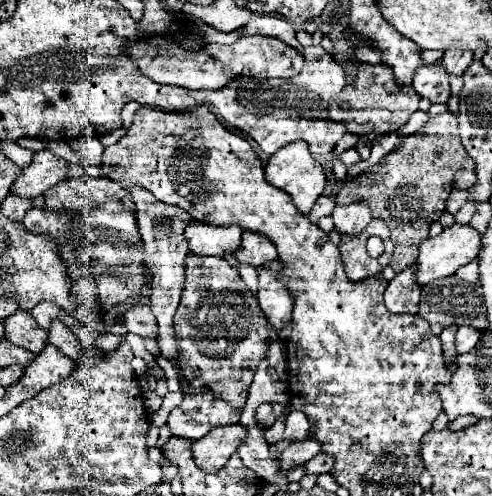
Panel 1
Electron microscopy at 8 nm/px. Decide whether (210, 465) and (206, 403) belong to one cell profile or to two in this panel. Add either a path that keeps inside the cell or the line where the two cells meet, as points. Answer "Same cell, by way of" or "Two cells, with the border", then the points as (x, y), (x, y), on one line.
Two cells, with the border (193, 442), (196, 442), (197, 440), (199, 440), (199, 438), (203, 438), (203, 436), (211, 432), (213, 428), (239, 423)

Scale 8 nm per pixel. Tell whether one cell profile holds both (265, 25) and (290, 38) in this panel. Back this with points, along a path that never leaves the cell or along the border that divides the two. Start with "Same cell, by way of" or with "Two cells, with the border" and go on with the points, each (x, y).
Same cell, by way of (278, 25)

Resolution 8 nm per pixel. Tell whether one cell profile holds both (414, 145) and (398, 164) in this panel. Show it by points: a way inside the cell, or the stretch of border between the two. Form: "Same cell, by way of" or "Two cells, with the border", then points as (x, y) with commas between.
Same cell, by way of (404, 153)

